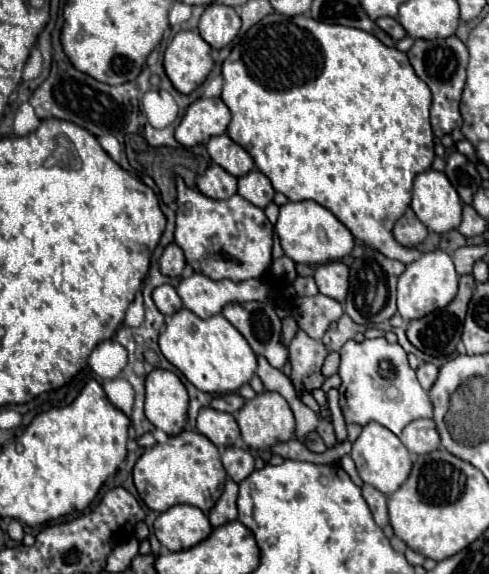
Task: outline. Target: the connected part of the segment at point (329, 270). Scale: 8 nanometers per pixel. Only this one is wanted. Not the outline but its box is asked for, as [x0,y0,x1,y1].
[314,261,348,303]

